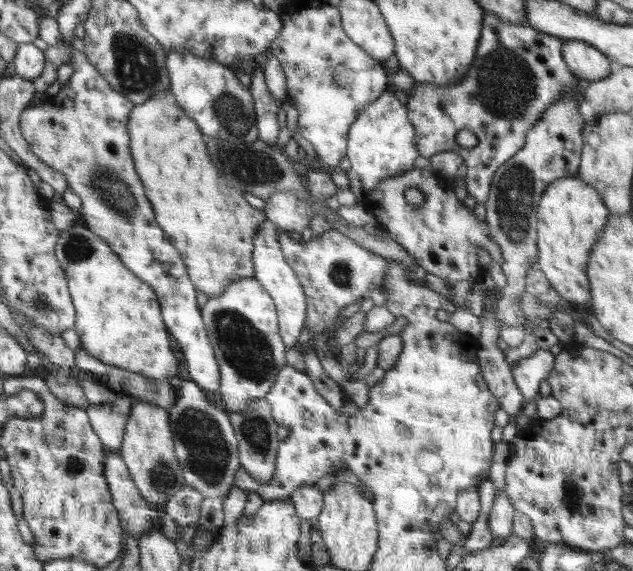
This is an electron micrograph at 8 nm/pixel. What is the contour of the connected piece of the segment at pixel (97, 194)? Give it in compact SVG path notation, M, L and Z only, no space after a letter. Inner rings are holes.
M70 48L68 65L74 69L68 83L63 85L54 97L44 98L42 105L30 107L22 111L20 116L21 133L28 143L30 151L56 171L64 175L68 187L72 189L82 201L79 219L92 233L101 237L121 257L122 263L137 279L144 281L156 293L161 306L163 323L169 334L176 339L186 358L186 369L190 379L210 395L214 400L218 398L220 389L220 367L216 362L208 333L204 328L201 310L198 306L196 289L188 277L188 270L180 252L172 245L164 230L155 220L154 210L150 200L146 197L146 190L140 176L136 173L132 154L130 154L130 140L128 118L134 103L125 98L103 79L96 68L87 60L85 52Z

